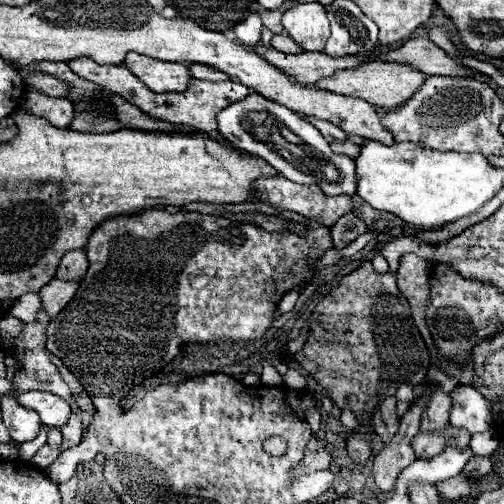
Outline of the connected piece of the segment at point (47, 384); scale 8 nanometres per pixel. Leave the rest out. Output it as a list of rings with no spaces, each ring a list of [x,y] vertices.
[[[39,308],[37,312],[37,320],[35,322],[23,322],[23,328],[17,336],[13,336],[11,340],[11,354],[15,356],[15,360],[19,362],[19,368],[15,370],[13,374],[13,384],[15,384],[15,392],[27,392],[27,390],[47,390],[59,398],[63,398],[69,406],[73,406],[73,392],[69,390],[69,386],[63,382],[63,378],[59,376],[59,370],[55,368],[55,364],[49,360],[47,356],[47,350],[45,350],[45,342],[47,342],[47,336],[45,336],[45,330],[47,330],[47,324],[51,322],[51,318],[45,314],[43,308]]]

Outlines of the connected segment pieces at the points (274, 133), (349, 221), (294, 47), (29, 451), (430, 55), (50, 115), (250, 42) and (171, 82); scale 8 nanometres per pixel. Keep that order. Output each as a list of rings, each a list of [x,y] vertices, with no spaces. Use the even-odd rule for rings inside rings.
[[[251,90],[251,94],[245,100],[235,102],[227,106],[223,112],[219,112],[217,124],[219,124],[217,130],[219,134],[223,134],[225,140],[235,144],[235,148],[239,150],[245,150],[253,156],[263,158],[287,180],[293,180],[299,184],[317,184],[321,186],[325,196],[339,196],[339,194],[355,196],[357,192],[355,162],[345,154],[335,154],[329,142],[321,136],[321,132],[313,124],[309,124],[307,120],[291,112],[289,108],[275,104],[271,100],[265,100],[263,96]],[[281,126],[287,126],[295,136],[299,136],[299,146],[289,144],[281,136],[279,132]]]
[[[349,212],[343,218],[339,218],[335,222],[335,226],[331,228],[333,246],[335,248],[345,248],[347,244],[351,244],[355,238],[359,238],[365,232],[367,232],[367,224],[363,220],[359,220],[353,212]]]
[[[285,32],[279,34],[279,36],[273,36],[271,46],[275,50],[279,50],[279,52],[285,52],[285,54],[299,54],[301,52],[299,44],[295,44],[295,40],[289,34],[285,34]]]
[[[41,426],[41,430],[39,430],[39,434],[37,434],[35,440],[25,442],[25,444],[19,444],[19,458],[31,462],[33,454],[47,442],[47,430],[49,430],[49,426]]]
[[[411,38],[397,50],[377,54],[377,58],[383,60],[393,60],[393,62],[403,62],[411,64],[417,70],[433,76],[469,76],[469,78],[479,78],[479,72],[465,68],[459,60],[451,58],[441,50],[437,44],[433,44],[429,38]]]
[[[25,92],[23,108],[39,118],[45,118],[57,128],[69,128],[75,116],[73,104],[67,98],[51,98],[41,92]]]
[[[251,14],[247,16],[243,22],[239,22],[235,26],[235,36],[241,44],[245,46],[255,46],[261,42],[261,30],[263,30],[263,24],[261,24],[261,18],[257,14]]]
[[[129,52],[125,66],[153,92],[185,92],[193,78],[187,64],[163,62]]]

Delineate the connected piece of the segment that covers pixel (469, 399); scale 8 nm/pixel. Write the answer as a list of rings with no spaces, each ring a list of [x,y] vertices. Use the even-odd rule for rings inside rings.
[[[457,386],[451,392],[453,410],[451,424],[475,432],[485,432],[491,428],[491,402],[477,392],[473,386]]]

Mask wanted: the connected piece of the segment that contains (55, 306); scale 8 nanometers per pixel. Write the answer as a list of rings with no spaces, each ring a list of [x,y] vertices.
[[[53,278],[49,284],[45,284],[39,290],[43,308],[47,308],[49,316],[57,316],[57,312],[61,312],[63,306],[69,304],[69,300],[75,296],[79,282],[77,280],[59,280]]]

